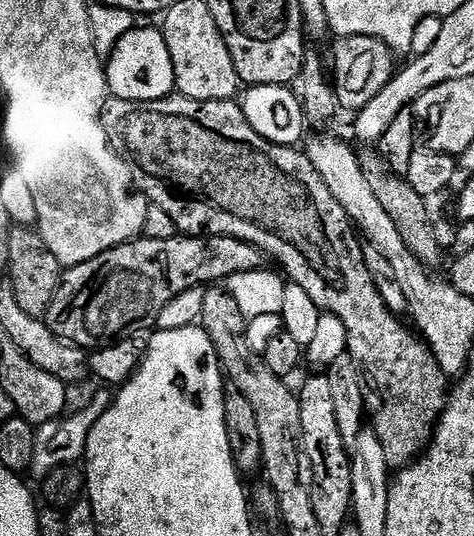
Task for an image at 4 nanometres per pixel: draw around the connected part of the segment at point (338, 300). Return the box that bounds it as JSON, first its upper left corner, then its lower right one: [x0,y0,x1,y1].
[102,96,448,472]

